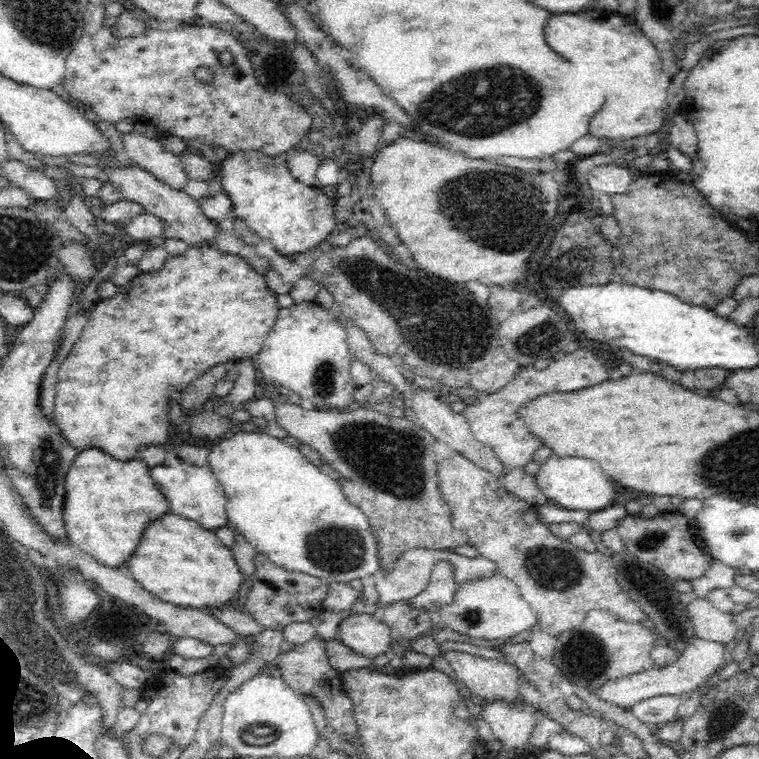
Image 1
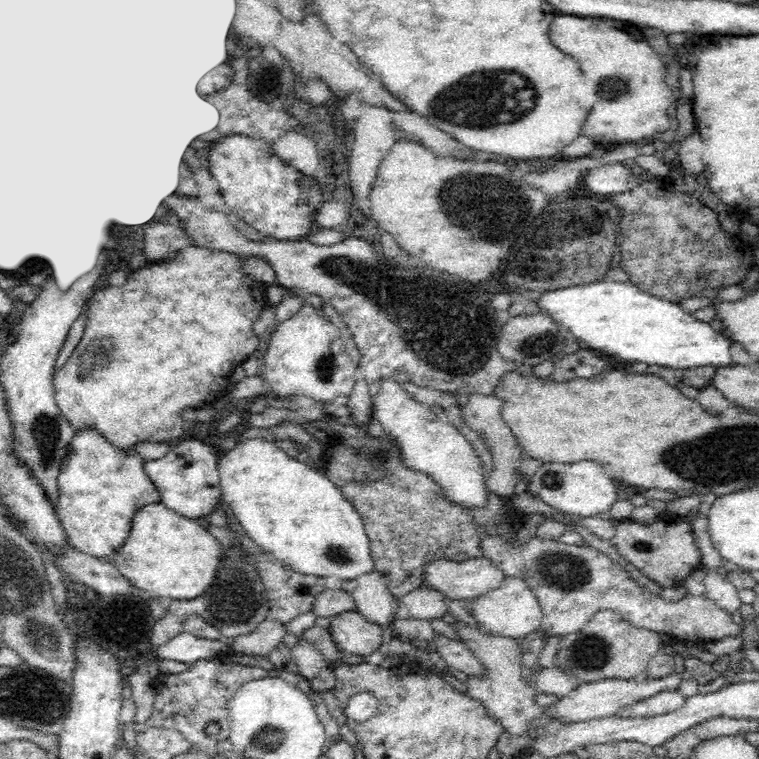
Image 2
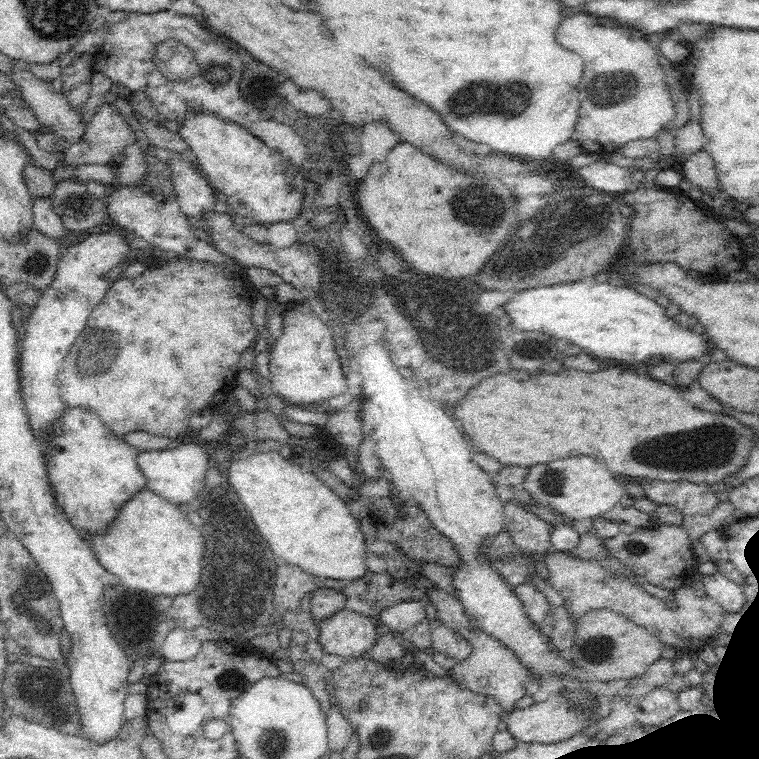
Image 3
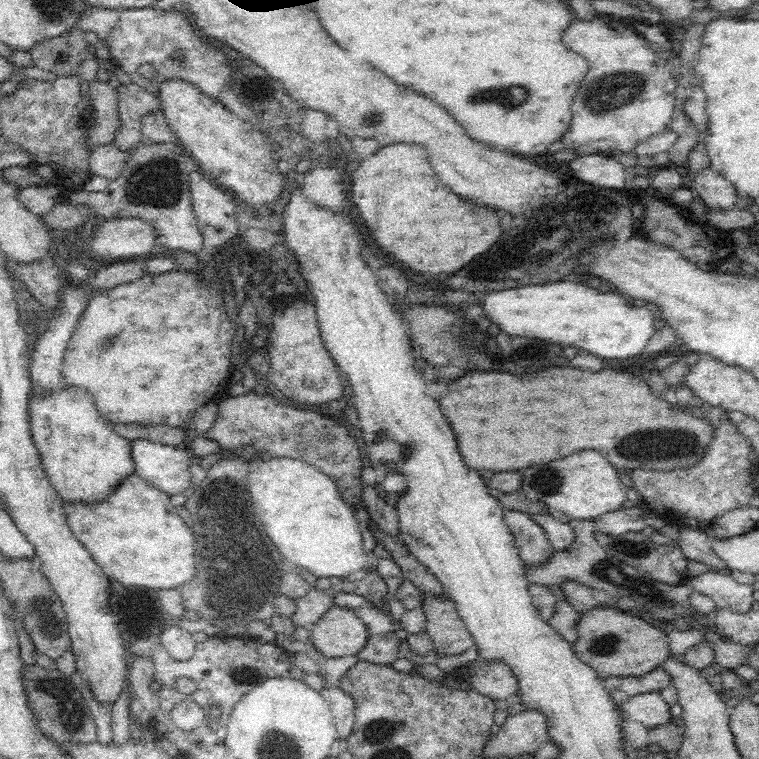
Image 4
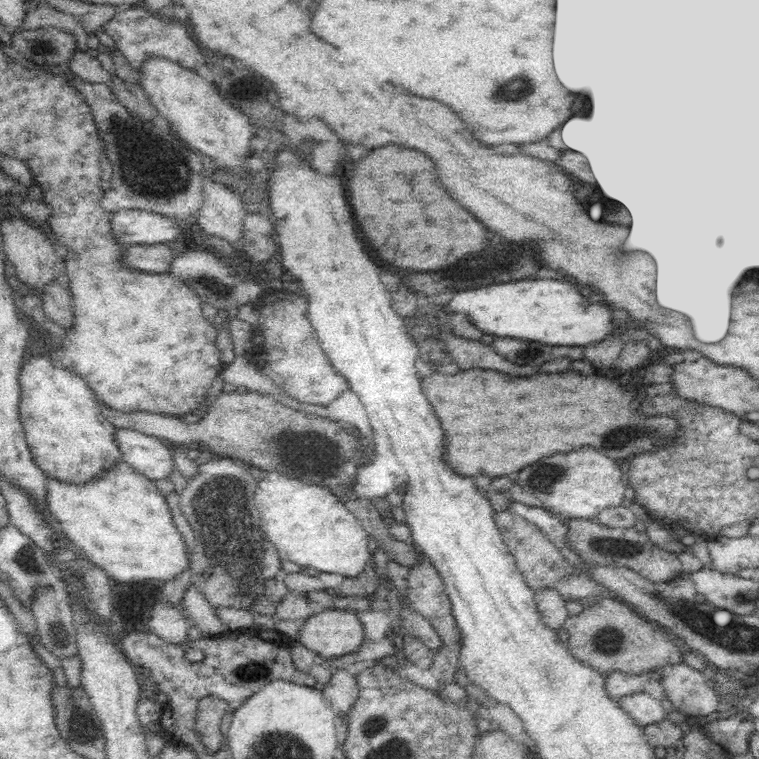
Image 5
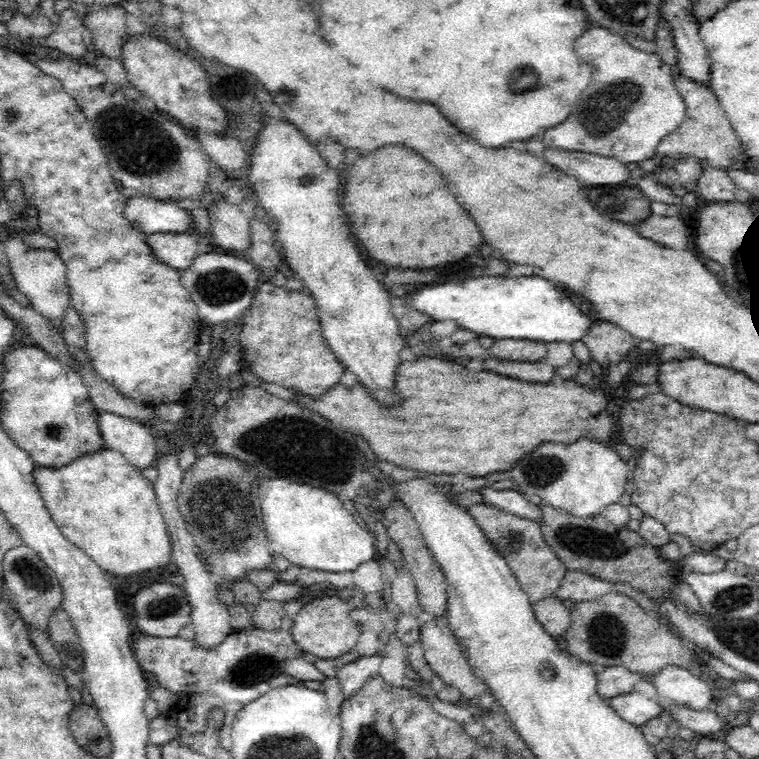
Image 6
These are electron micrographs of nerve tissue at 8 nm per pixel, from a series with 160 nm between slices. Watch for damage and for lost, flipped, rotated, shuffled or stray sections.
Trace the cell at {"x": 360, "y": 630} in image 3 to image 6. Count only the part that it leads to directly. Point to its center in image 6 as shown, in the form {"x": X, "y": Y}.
{"x": 324, "y": 628}

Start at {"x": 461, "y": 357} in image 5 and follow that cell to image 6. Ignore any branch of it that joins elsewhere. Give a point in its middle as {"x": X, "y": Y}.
{"x": 527, "y": 372}

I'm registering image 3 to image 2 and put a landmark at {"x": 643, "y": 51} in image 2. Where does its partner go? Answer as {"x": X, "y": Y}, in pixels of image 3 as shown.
{"x": 643, "y": 51}

